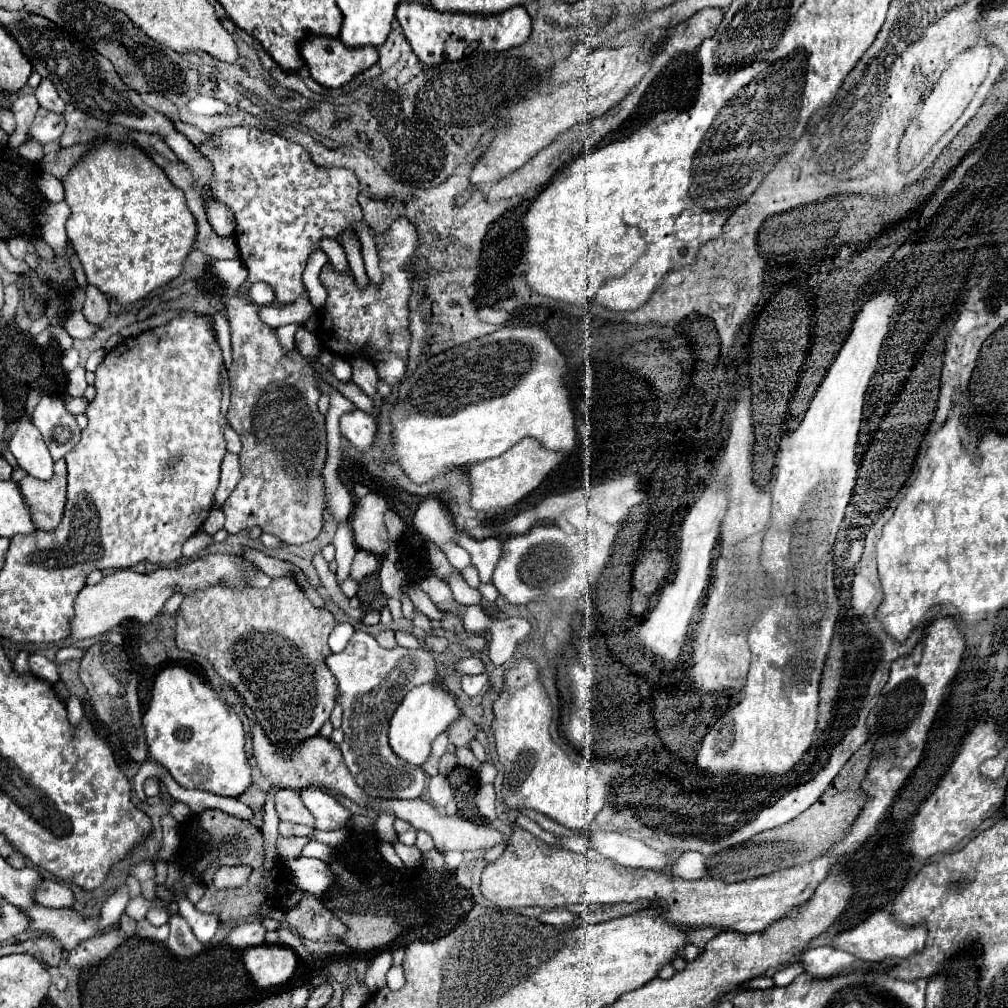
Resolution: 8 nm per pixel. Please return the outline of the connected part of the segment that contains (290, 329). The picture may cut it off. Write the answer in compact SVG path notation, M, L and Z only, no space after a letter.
M285 324L285 326L277 328L279 342L283 344L283 348L285 348L285 350L291 350L291 348L293 348L293 338L295 338L297 328L299 328L299 324Z

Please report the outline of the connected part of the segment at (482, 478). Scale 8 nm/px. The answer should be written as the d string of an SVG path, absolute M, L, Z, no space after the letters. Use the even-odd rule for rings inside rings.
M523 438L515 446L511 446L505 454L485 460L481 464L473 464L467 472L467 480L471 484L471 500L469 506L479 512L489 512L497 508L507 508L517 504L529 492L533 492L543 478L563 460L561 452L541 450L535 438Z

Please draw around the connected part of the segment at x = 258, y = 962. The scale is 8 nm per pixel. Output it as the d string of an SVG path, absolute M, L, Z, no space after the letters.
M261 944L245 948L241 952L241 958L251 982L257 988L285 984L297 968L297 954L289 946L281 944Z

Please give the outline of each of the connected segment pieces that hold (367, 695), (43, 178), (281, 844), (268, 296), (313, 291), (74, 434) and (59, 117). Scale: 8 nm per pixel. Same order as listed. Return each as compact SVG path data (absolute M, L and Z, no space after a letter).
M357 630L343 652L329 654L325 658L329 670L337 680L337 702L343 708L345 742L341 746L343 760L353 774L355 782L371 798L417 798L425 788L425 774L417 766L401 762L391 750L385 738L389 728L389 718L393 710L401 704L401 698L411 690L411 686L421 686L439 678L437 662L427 648L407 650L393 648L385 650L377 640Z
M41 174L37 186L45 194L45 198L49 198L51 202L61 202L65 198L63 184L55 176L51 176L51 174Z
M279 836L279 838L277 838L277 850L279 850L279 854L281 854L283 860L299 858L299 856L301 856L301 850L303 850L303 846L305 846L307 842L309 842L309 838L297 838L297 836L293 836L293 838L283 838L283 836Z
M255 282L255 286L251 286L251 294L253 294L253 300L257 302L257 306L265 306L265 304L275 302L275 292L265 282Z
M319 250L317 254L313 254L313 258L309 258L309 266L305 268L305 274L303 274L303 282L305 282L307 294L309 294L309 302L313 304L313 308L319 314L323 312L325 302L327 302L327 290L319 280L319 274L321 274L325 264L327 264L327 254L323 250Z
M43 396L31 414L31 422L39 428L51 456L55 460L65 458L67 452L75 446L81 430L75 422L75 416L69 414L59 398Z
M39 110L31 128L29 128L29 138L37 140L41 144L59 140L61 134L65 130L65 118L63 114L55 114L55 112L47 112L47 110Z

